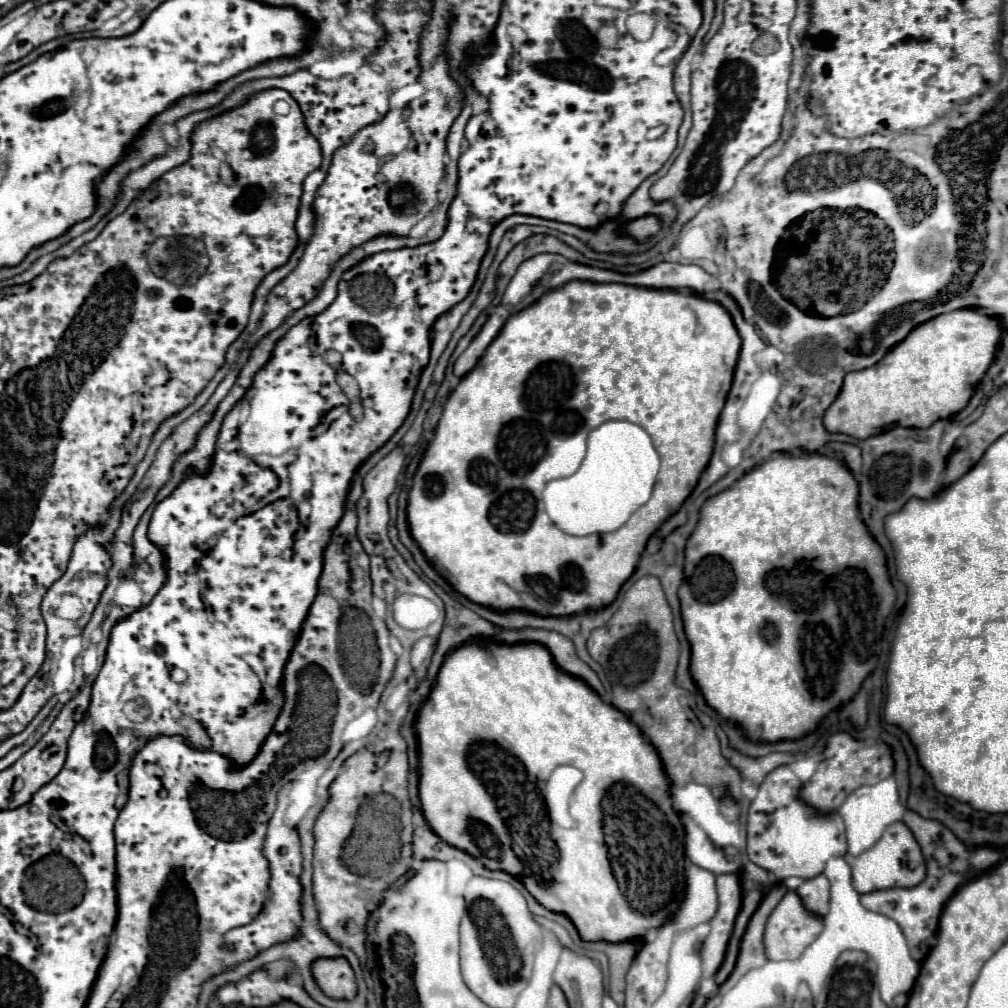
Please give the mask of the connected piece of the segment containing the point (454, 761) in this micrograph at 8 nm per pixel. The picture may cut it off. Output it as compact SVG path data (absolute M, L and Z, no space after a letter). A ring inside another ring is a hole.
M475 639L475 641L465 643L457 651L451 651L445 657L445 663L437 675L433 691L429 693L427 701L423 703L423 707L419 711L419 717L415 721L415 731L419 737L419 769L421 769L419 799L421 799L421 809L423 809L423 815L429 823L429 827L437 835L441 835L441 839L445 839L445 843L481 859L485 867L503 869L505 873L521 879L525 889L545 909L549 909L553 913L567 915L571 919L571 923L577 927L579 937L583 941L623 943L623 941L641 939L641 937L645 937L645 933L649 929L661 927L673 915L673 911L677 909L677 905L685 897L685 827L681 825L681 817L677 815L677 811L671 805L669 781L665 777L657 749L651 743L645 743L639 727L635 723L631 723L625 713L621 713L619 709L615 709L609 703L603 703L601 697L593 689L589 689L589 685L585 681L569 677L567 673L563 673L553 663L551 653L543 645L537 645L537 643L499 645L499 643ZM557 765L573 765L573 767L583 771L585 779L605 779L605 795L601 799L597 799L597 807L599 807L601 817L599 815L595 815L595 819L587 817L585 823L571 827L571 829L561 829L561 827L549 823L549 835L551 835L553 843L547 845L545 821L549 821L549 815L545 817L543 789L545 789L545 783L547 783L551 771Z

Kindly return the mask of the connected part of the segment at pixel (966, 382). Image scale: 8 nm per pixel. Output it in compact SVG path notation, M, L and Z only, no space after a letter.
M959 309L933 317L929 323L915 327L901 343L897 343L879 363L873 367L847 373L837 399L831 403L823 417L823 425L829 433L845 433L855 439L867 439L883 433L889 427L931 427L939 419L949 419L967 407L975 385L991 365L1003 329L997 319L975 313L975 309Z

